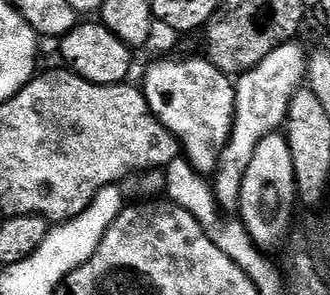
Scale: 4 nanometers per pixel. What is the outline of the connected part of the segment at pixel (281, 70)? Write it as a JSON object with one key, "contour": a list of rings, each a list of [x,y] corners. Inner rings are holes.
{"contour":[[[294,41],[274,46],[255,69],[246,71],[236,82],[236,113],[232,135],[213,177],[217,203],[224,212],[233,213],[240,208],[243,179],[259,141],[282,128],[294,93],[302,90],[306,82],[309,60],[307,51],[299,44]]]}

